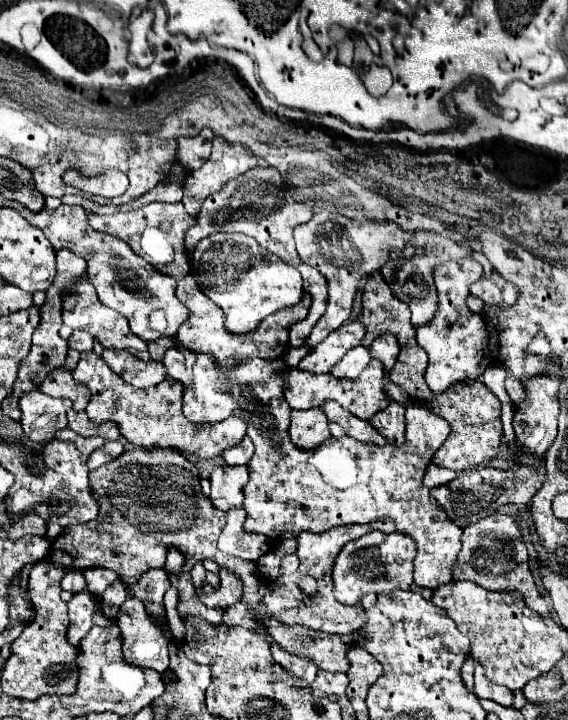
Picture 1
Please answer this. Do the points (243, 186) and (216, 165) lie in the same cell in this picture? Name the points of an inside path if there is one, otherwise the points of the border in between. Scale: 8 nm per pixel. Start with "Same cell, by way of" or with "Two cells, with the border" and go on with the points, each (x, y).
Two cells, with the border (203, 205), (212, 193), (221, 191), (229, 182), (236, 180), (244, 175), (244, 173), (250, 171), (250, 169), (255, 169), (256, 167)

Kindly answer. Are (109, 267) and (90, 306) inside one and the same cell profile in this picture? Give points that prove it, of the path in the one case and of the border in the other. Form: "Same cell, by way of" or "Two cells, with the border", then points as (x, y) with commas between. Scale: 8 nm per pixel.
Two cells, with the border (84, 277), (96, 289), (99, 300), (106, 307), (123, 315), (128, 320), (128, 323)

